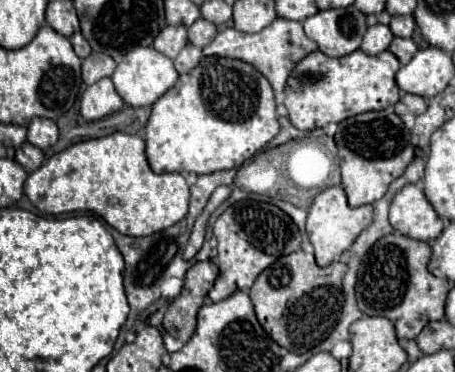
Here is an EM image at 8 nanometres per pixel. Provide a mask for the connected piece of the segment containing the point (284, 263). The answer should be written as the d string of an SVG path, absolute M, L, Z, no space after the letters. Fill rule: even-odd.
M293 252L279 258L265 268L249 290L255 304L255 314L265 332L283 348L295 354L311 350L317 342L325 340L325 332L337 326L341 316L341 278L347 266L333 262L325 268L317 266L315 256L309 252ZM313 330L313 332L311 332ZM311 338L311 340L309 340Z

